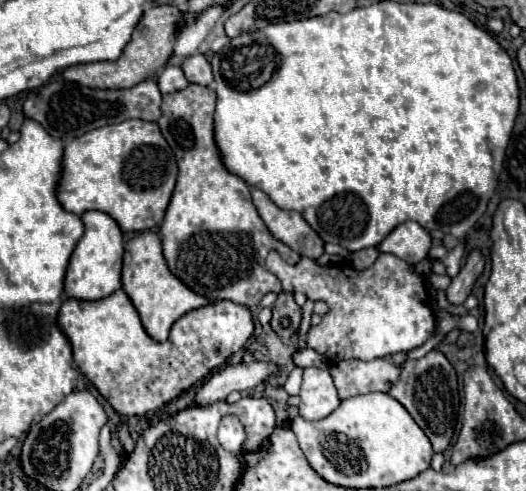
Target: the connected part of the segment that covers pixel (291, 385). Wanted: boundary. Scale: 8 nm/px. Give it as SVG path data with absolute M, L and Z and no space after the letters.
M295 367L295 369L287 375L287 381L285 381L283 389L285 389L289 395L297 395L297 393L299 393L299 387L301 387L301 375L303 375L303 367Z

